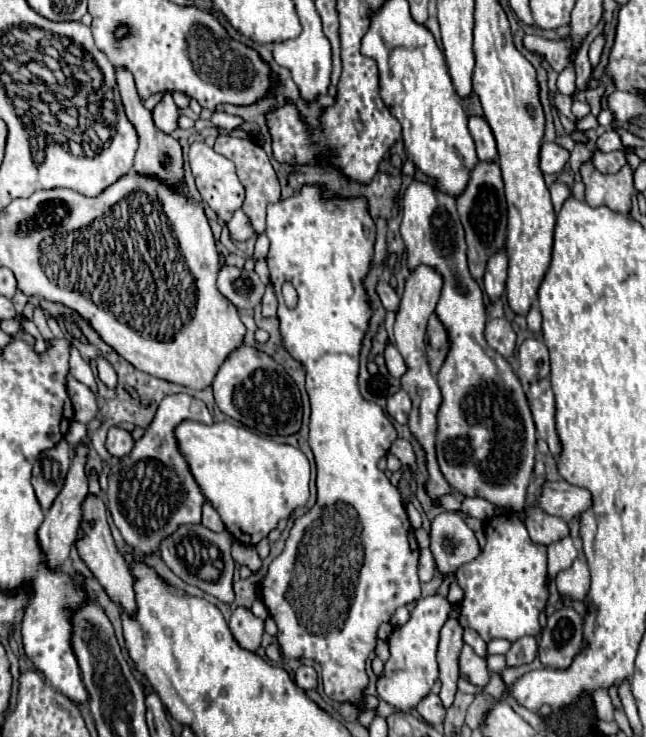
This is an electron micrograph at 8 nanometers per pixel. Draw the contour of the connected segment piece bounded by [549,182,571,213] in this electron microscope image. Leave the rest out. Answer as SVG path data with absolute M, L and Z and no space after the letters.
M555 182L549 186L549 192L551 192L551 200L553 200L553 206L555 206L555 212L559 212L559 208L563 206L563 202L567 200L567 196L571 194L569 186L563 184L563 182Z

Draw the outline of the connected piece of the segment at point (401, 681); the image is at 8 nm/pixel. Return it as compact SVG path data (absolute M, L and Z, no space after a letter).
M429 596L417 600L415 610L411 612L411 620L405 626L399 626L389 636L391 658L385 662L385 672L379 678L379 698L395 706L397 710L411 710L429 694L431 686L439 676L437 666L437 644L439 632L443 628L443 620L447 620L447 598Z

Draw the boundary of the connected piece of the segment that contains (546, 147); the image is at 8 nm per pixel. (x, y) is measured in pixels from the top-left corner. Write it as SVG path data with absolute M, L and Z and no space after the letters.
M543 142L539 150L539 166L543 174L557 174L565 168L569 160L569 152L553 142Z

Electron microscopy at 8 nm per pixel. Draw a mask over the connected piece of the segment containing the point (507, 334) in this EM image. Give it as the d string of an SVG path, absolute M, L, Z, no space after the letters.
M493 318L487 322L487 330L485 330L485 338L491 344L491 348L495 348L501 356L511 358L513 350L515 350L515 332L511 328L511 324L505 318Z

